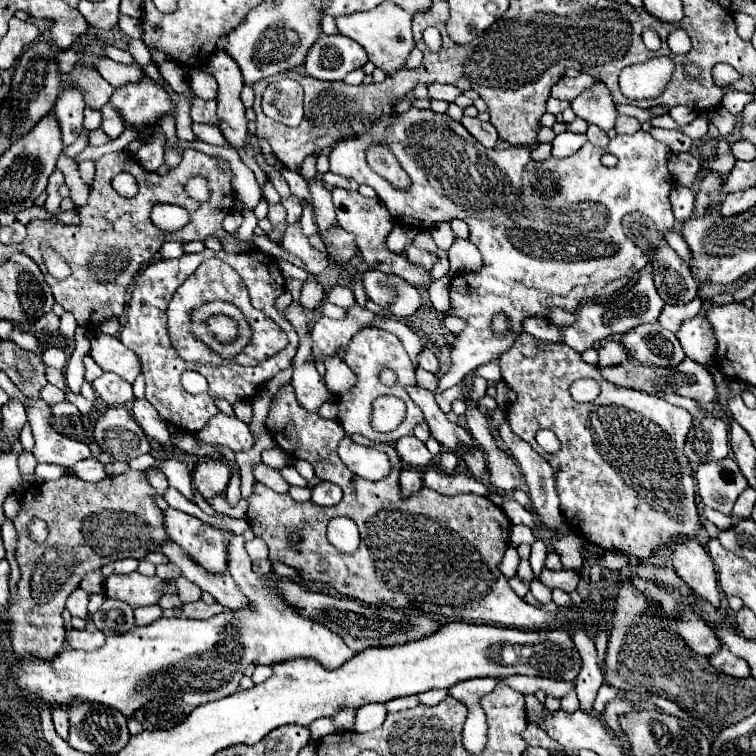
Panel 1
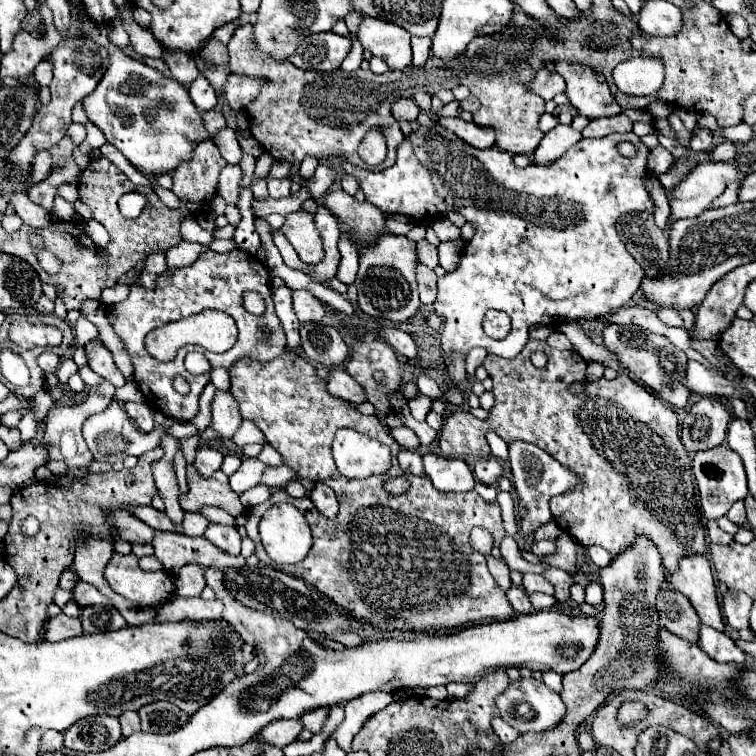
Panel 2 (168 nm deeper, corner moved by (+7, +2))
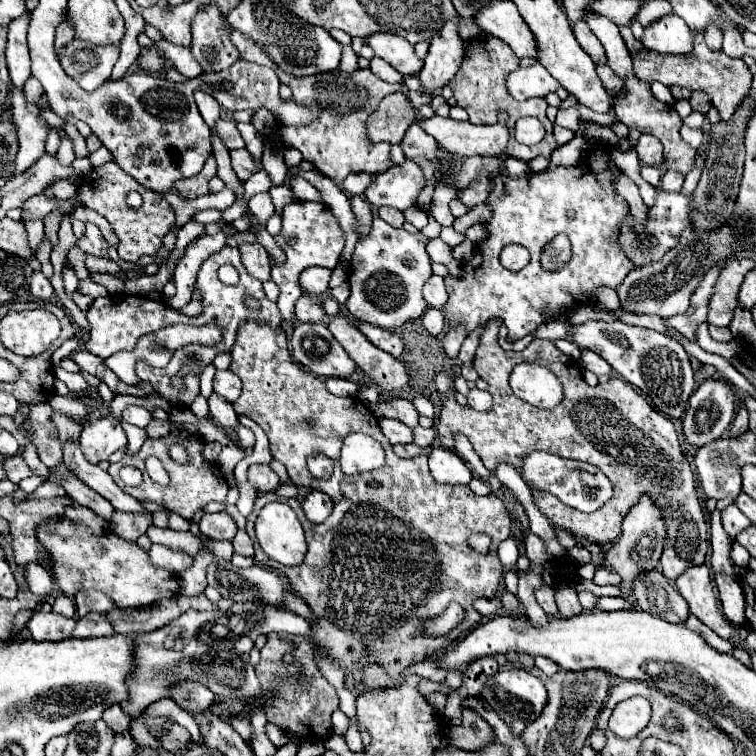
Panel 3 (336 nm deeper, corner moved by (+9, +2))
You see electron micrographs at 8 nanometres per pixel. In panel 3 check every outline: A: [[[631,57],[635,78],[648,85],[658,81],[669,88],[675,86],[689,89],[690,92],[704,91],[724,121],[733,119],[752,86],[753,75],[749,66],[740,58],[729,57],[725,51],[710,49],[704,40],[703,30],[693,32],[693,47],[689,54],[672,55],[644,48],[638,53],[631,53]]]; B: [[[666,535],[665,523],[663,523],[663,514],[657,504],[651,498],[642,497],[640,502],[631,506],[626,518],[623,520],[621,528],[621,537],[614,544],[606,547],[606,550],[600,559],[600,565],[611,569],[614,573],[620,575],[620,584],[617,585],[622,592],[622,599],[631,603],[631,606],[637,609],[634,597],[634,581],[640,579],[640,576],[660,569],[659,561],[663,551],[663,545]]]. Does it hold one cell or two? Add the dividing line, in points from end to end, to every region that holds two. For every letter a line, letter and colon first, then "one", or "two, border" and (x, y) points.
A: one
B: one

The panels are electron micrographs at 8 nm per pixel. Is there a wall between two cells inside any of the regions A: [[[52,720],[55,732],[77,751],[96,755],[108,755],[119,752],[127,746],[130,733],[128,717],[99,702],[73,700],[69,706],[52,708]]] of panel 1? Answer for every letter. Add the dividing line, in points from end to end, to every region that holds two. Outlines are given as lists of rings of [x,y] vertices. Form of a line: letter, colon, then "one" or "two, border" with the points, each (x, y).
A: two, border (67, 707), (69, 728), (66, 740)

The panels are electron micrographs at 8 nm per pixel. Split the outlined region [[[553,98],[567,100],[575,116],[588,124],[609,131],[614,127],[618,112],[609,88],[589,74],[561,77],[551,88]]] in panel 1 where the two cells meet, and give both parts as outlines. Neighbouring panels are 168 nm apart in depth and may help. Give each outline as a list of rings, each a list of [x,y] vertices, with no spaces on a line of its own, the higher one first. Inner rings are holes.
[[[580,73],[575,77],[568,77],[567,75],[561,77],[554,87],[551,88],[553,98],[567,100],[569,102],[576,99],[579,94],[595,85],[596,79],[589,74]]]
[[[596,80],[595,85],[583,91],[570,103],[575,116],[588,124],[596,125],[603,131],[609,131],[614,127],[618,116],[616,104],[613,102],[609,88],[602,81]]]

